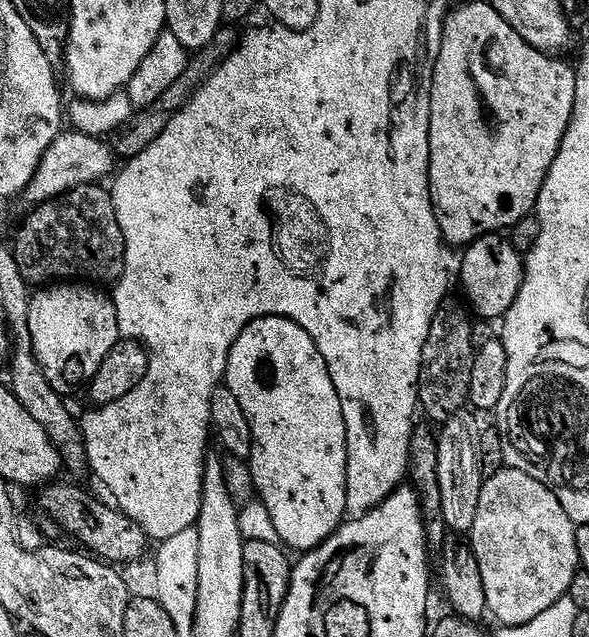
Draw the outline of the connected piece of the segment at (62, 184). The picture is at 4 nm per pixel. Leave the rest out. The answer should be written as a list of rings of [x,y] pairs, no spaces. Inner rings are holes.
[[[67,129],[55,138],[53,145],[49,145],[49,149],[41,157],[39,168],[27,185],[25,199],[28,199],[31,205],[47,203],[78,187],[98,184],[107,174],[110,176],[116,170],[115,152],[104,140],[102,143],[91,135],[94,134],[84,133],[79,129]]]

